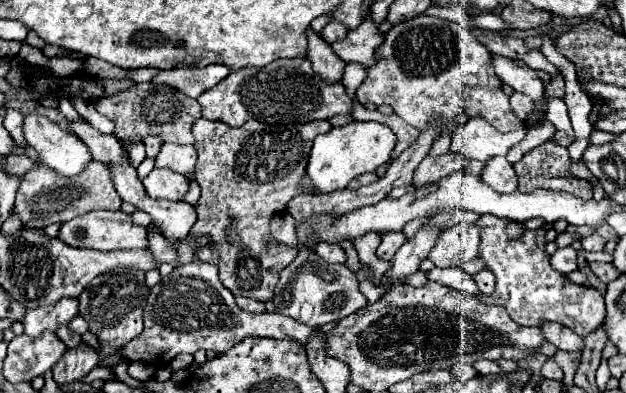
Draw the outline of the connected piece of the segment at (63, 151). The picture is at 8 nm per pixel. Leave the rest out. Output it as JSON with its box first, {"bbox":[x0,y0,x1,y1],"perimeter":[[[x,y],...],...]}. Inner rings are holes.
{"bbox":[23,110,91,176],"perimeter":[[[37,110],[25,114],[23,136],[27,144],[39,154],[41,164],[53,168],[63,176],[79,174],[91,160],[87,146],[79,138],[67,130],[61,130],[59,124],[51,122]]]}

